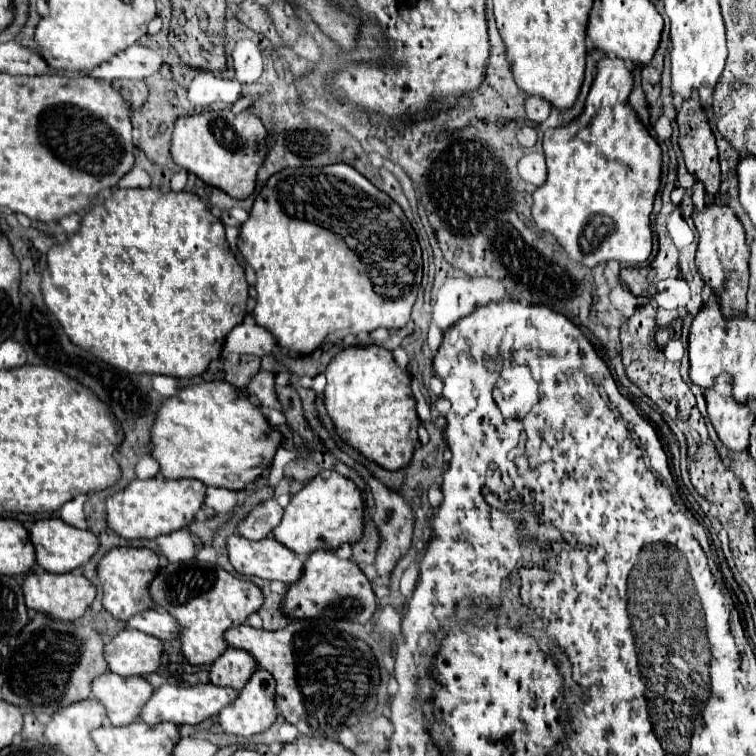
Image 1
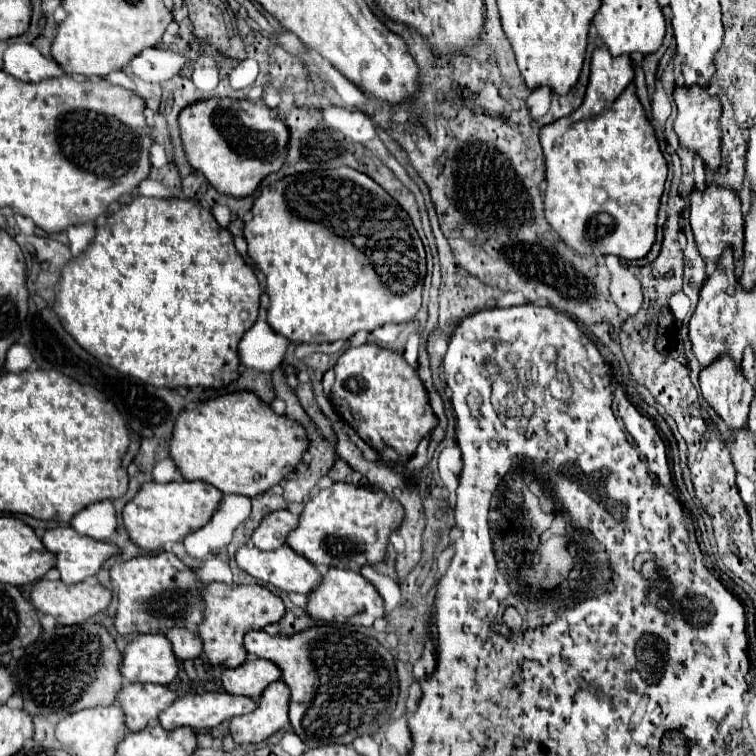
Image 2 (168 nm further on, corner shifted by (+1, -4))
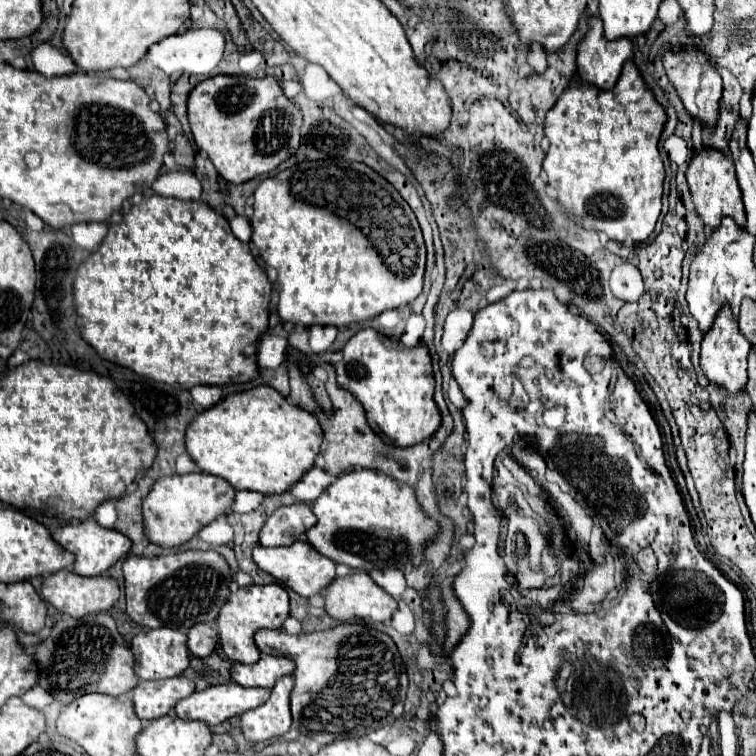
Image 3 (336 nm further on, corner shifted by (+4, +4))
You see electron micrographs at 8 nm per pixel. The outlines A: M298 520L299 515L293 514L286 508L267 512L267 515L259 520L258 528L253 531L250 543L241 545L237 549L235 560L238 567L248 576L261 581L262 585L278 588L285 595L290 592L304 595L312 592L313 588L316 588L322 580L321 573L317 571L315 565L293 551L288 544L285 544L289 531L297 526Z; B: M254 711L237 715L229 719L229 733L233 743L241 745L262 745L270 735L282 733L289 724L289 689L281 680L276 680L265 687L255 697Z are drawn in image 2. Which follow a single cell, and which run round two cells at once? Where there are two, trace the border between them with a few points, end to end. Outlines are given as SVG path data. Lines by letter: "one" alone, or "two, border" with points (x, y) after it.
A: two, border (250, 543), (264, 550), (284, 544)
B: one

